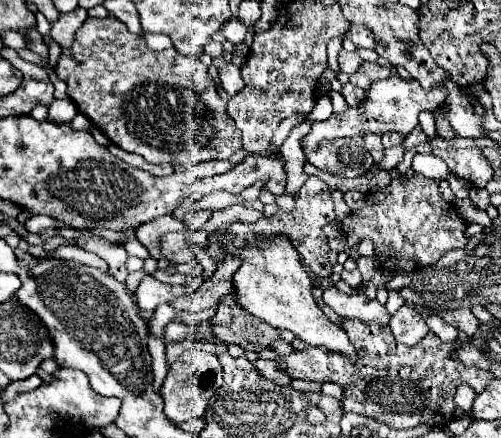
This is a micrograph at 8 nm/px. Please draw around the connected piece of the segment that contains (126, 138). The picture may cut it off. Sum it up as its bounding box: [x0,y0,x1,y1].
[53,18,241,166]

